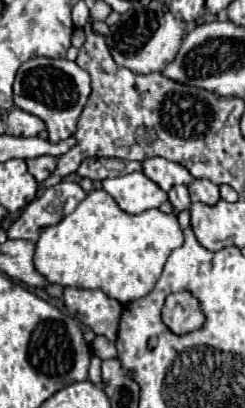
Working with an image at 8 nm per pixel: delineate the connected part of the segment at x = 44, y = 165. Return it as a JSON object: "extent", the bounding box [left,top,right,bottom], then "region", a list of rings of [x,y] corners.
{"extent":[27,155,57,183],"region":[[[49,155],[35,157],[35,159],[29,159],[29,161],[27,161],[29,173],[31,173],[39,183],[43,183],[43,181],[55,171],[55,165],[57,165],[57,159],[55,159],[55,157],[49,157]]]}

